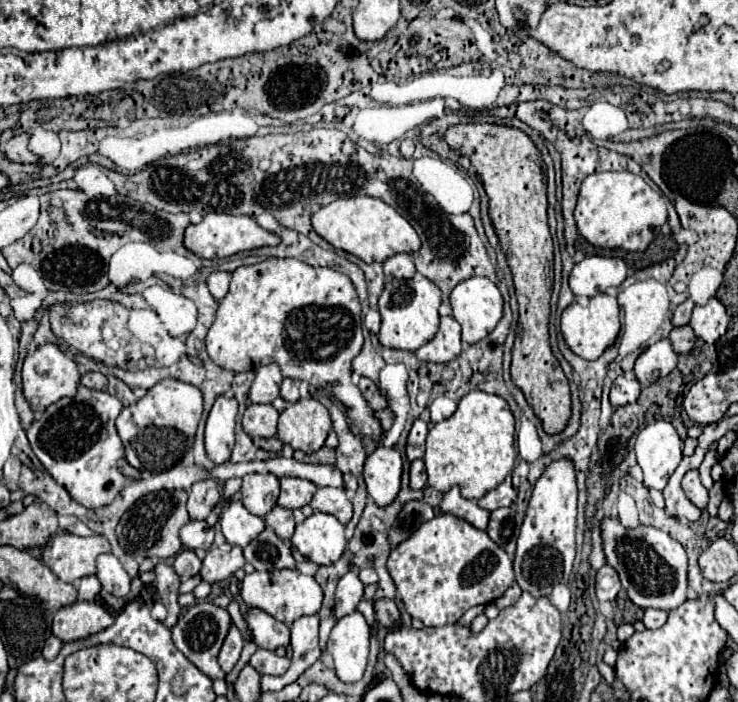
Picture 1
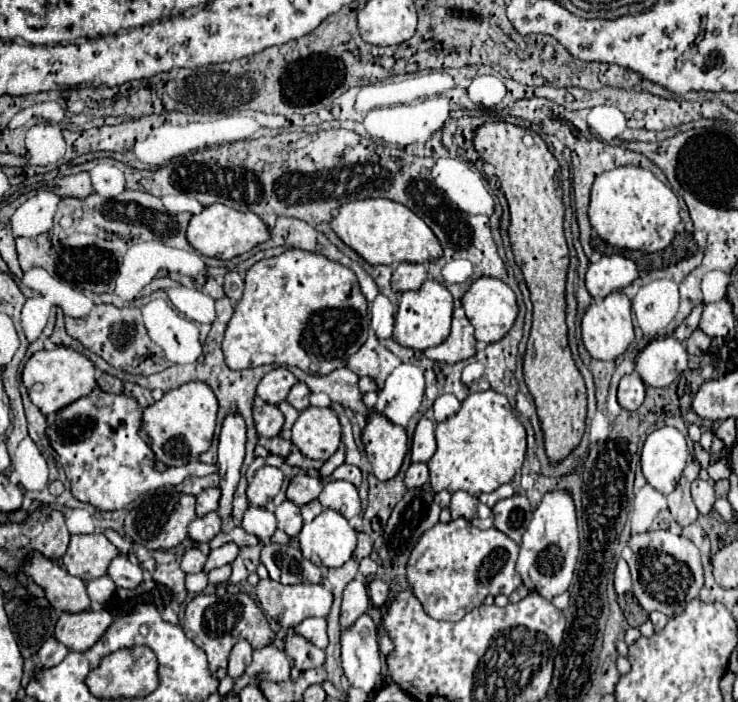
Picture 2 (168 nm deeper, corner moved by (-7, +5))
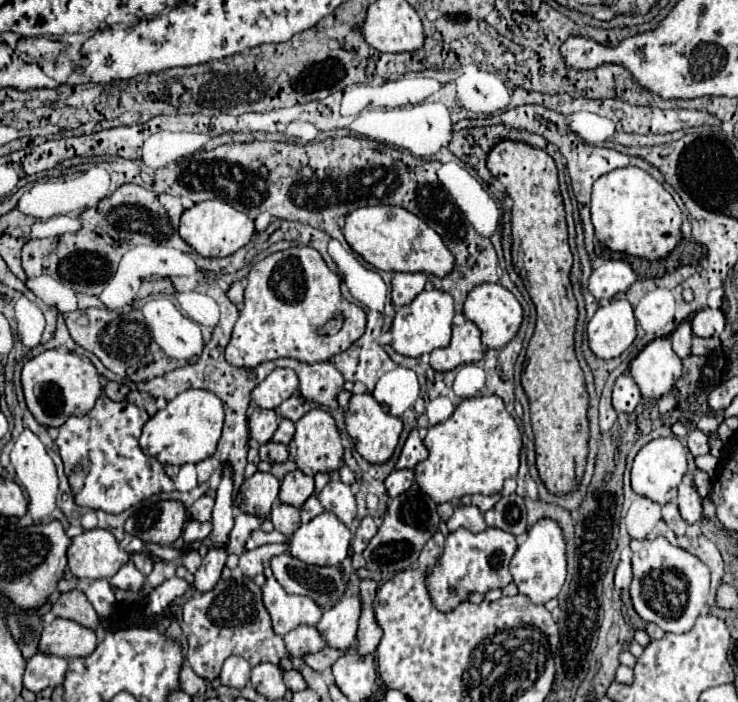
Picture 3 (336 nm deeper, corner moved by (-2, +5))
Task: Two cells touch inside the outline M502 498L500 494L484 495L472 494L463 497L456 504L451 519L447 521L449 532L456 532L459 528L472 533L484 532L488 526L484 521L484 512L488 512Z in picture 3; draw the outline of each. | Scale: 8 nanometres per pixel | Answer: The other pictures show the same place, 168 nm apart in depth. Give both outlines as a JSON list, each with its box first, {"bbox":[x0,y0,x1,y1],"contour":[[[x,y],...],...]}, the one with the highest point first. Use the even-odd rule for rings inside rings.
[{"bbox":[460,494,502,513],"contour":[[[472,494],[471,496],[463,497],[460,499],[460,505],[473,505],[477,506],[482,513],[488,512],[495,506],[495,503],[499,502],[502,498],[500,494],[484,495],[484,494]]]},{"bbox":[447,504,488,533],"contour":[[[456,504],[451,519],[447,521],[449,532],[456,532],[459,528],[472,533],[484,532],[488,526],[484,521],[484,513],[473,505]]]}]

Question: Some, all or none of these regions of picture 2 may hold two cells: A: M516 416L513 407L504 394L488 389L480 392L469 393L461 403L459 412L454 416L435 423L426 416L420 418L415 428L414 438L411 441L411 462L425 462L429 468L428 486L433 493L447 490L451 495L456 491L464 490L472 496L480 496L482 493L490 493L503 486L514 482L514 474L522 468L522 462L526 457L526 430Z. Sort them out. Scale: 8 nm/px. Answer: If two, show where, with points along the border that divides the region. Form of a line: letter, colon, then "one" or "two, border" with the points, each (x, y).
A: two, border (436, 424), (434, 426), (436, 449), (427, 463)

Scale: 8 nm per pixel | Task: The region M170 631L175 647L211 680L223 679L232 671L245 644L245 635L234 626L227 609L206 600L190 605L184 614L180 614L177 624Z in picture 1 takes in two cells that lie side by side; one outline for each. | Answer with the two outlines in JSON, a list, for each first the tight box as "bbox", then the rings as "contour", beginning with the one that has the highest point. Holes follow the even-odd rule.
[{"bbox":[170,600,234,680],"contour":[[[200,600],[190,605],[184,614],[180,614],[177,624],[170,631],[175,647],[209,679],[214,680],[226,676],[219,666],[218,656],[231,626],[234,624],[227,609],[222,609],[213,602]]]},{"bbox":[218,626,245,674],"contour":[[[231,626],[218,656],[219,666],[225,674],[236,666],[244,644],[245,635],[237,627]]]}]

